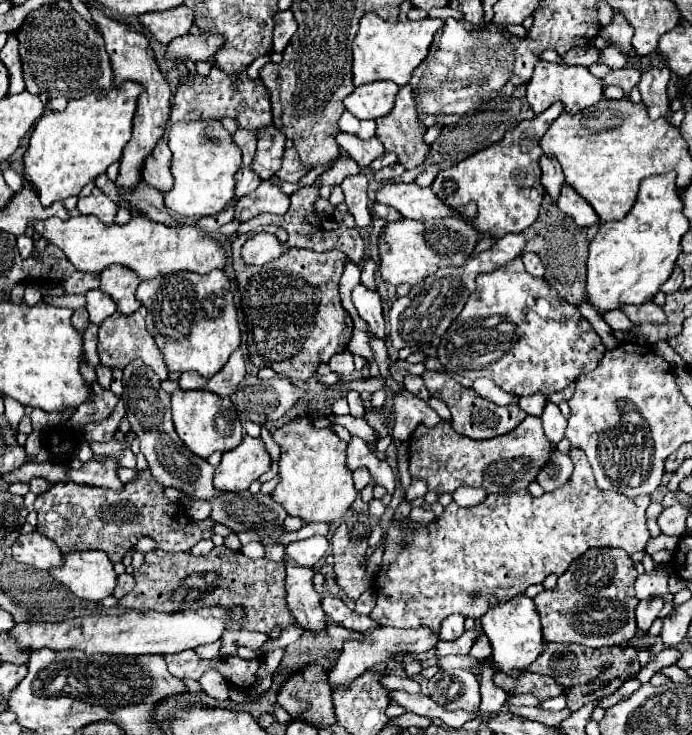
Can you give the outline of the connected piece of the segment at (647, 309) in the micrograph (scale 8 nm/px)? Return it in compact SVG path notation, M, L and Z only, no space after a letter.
M645 301L641 305L623 305L621 311L633 321L633 323L649 323L649 321L657 321L663 323L665 321L665 313L659 305L655 305L653 301Z

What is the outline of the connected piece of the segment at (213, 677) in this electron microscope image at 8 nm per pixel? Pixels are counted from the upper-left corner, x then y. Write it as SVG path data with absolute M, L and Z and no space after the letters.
M207 669L201 679L199 679L199 685L215 699L221 699L225 701L227 699L227 681L223 679L223 675L219 675L219 671L215 669Z

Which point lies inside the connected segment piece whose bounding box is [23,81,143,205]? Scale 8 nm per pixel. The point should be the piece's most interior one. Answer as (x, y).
(69, 148)

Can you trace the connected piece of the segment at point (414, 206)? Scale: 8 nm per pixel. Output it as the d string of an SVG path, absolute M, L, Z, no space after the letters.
M381 183L375 191L375 201L397 209L407 219L433 219L433 217L453 217L453 209L445 207L429 187L419 187L417 183Z

